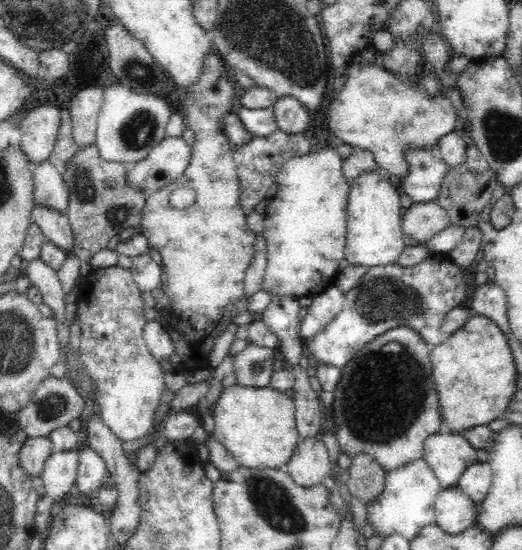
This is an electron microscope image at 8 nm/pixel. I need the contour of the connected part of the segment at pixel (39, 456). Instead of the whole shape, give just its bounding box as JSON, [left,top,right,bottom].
[19,437,53,477]

